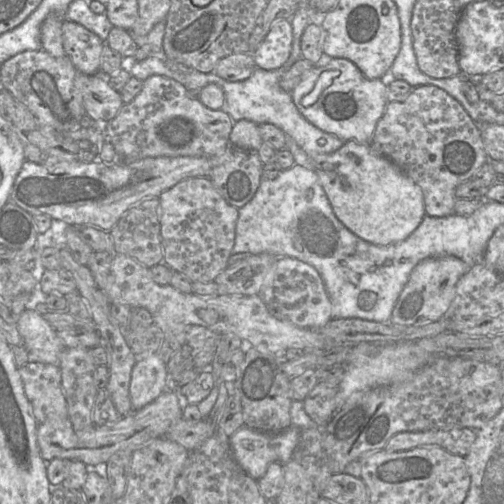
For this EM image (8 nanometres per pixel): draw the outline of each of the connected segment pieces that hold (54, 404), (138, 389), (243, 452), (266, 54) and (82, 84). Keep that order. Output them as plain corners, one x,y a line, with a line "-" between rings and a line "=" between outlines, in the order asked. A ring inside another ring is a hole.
29,361
19,367
25,394
40,424
48,417
68,417
68,407
57,365
=
157,353
138,357
133,367
129,394
133,411
153,402
169,387
166,363
=
242,426
230,437
232,454
247,475
259,480
271,462
286,464
300,439
301,429
290,426
280,433
265,433
=
290,20
275,21
262,43
252,53
257,68
271,71
283,66
290,57
292,42
293,32
=
77,73
75,80
83,96
86,114
93,120
105,124
118,114
123,101
105,76

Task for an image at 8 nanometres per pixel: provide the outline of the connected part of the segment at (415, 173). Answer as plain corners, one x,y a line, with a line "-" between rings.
433,85
412,89
401,101
388,102
370,144
422,190
428,216
454,214
456,187
489,160
478,124
446,91

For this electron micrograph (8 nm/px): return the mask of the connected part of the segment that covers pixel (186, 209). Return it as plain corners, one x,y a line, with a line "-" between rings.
208,177
185,179
159,197
163,263
193,282
212,282
228,267
239,210
228,204

